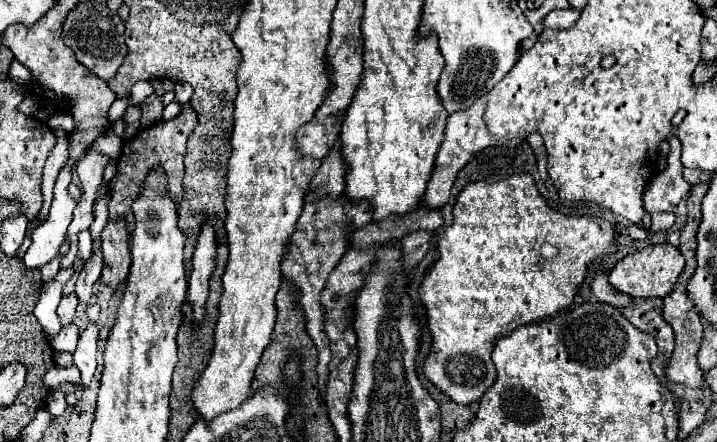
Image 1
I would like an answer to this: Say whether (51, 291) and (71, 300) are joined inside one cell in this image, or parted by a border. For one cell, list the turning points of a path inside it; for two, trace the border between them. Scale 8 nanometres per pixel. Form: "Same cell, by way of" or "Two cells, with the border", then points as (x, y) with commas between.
Two cells, with the border (63, 295), (57, 307), (57, 313), (63, 327)

